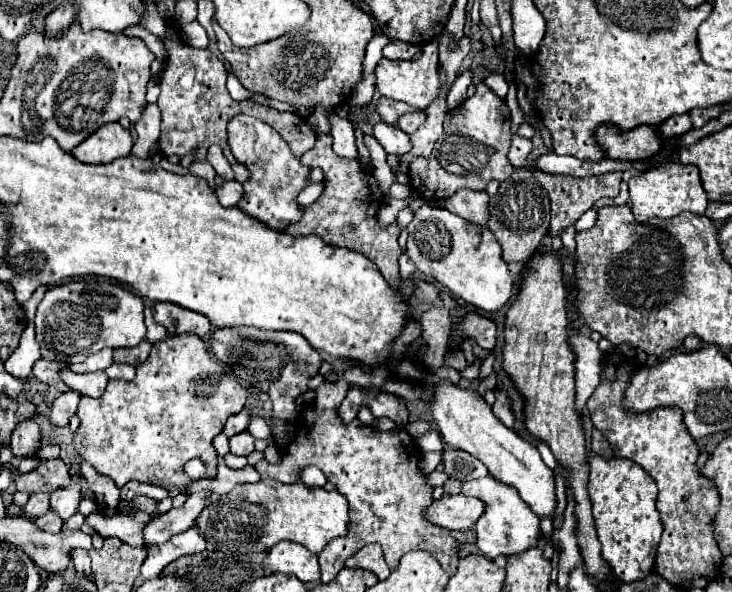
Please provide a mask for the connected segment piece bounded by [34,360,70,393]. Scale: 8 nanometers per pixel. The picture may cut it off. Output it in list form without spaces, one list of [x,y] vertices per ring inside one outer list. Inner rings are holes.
[[[38,360],[34,364],[34,378],[48,384],[52,388],[57,388],[58,392],[64,393],[70,391],[70,388],[60,380],[58,376],[58,362],[50,360]]]

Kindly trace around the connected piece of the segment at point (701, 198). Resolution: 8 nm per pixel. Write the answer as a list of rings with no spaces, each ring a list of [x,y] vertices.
[[[664,162],[656,168],[650,168],[648,172],[630,178],[628,186],[630,186],[630,208],[638,222],[646,222],[652,216],[668,220],[686,210],[692,214],[704,214],[708,204],[708,196],[704,194],[698,168],[684,166],[680,162]]]

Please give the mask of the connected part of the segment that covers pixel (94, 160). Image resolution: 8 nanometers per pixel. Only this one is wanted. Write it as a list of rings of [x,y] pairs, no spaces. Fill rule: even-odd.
[[[118,122],[104,124],[96,134],[86,138],[70,154],[84,164],[106,164],[114,158],[128,156],[132,150],[132,136]]]

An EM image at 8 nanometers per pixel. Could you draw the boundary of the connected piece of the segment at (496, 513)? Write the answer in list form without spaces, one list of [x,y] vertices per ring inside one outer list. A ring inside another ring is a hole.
[[[484,476],[480,480],[470,480],[464,482],[462,486],[462,494],[466,496],[474,496],[478,500],[484,502],[484,512],[482,518],[476,522],[476,534],[478,534],[478,548],[488,556],[488,558],[496,558],[500,554],[510,556],[510,554],[518,554],[522,550],[534,548],[538,546],[542,532],[540,532],[540,518],[530,510],[530,506],[518,496],[518,490],[498,482],[492,476]]]

